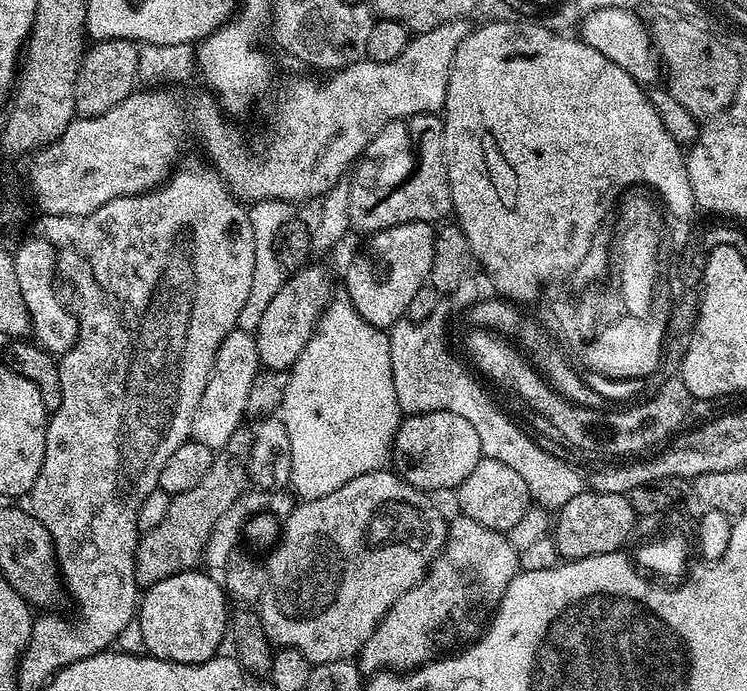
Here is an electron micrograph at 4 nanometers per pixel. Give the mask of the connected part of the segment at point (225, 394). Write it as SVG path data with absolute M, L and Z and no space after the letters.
M234 330L218 346L216 366L202 394L202 402L194 414L191 439L202 446L218 450L230 442L235 432L241 431L243 420L246 420L247 398L254 385L255 376L262 371L255 335L251 332Z

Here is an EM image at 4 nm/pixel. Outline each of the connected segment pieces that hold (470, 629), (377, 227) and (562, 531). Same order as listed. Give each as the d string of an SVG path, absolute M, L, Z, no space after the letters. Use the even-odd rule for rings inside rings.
M460 514L457 517L456 521L453 519L449 523L448 540L439 556L433 560L428 573L409 592L402 594L398 602L394 602L394 606L384 615L372 637L360 647L358 667L361 673L415 670L445 654L452 654L467 645L475 644L484 635L510 582L521 571L520 553L505 533L490 530L482 526L482 522L474 522L474 518L469 516Z
M433 126L418 140L418 163L412 175L406 177L396 189L386 194L380 202L370 208L365 218L358 222L355 231L362 234L381 232L406 222L426 222L435 225L452 212L452 191L448 181L448 163L444 153L444 130ZM444 216L444 217L443 217Z
M585 490L555 513L550 537L556 544L560 558L565 561L581 560L598 554L621 551L625 547L623 544L631 538L632 532L634 536L637 528L638 517L628 496Z

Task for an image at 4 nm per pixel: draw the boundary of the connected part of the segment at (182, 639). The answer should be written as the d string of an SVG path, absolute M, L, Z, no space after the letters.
M200 571L179 572L143 593L138 604L138 625L148 647L147 655L172 664L201 664L221 651L220 643L225 643L230 628L229 601L221 581Z

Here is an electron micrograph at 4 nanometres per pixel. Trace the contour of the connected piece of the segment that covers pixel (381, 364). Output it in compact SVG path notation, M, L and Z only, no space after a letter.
M347 298L332 299L326 311L320 315L320 321L316 324L310 342L306 342L306 350L302 350L302 354L298 354L298 358L292 363L288 372L286 398L282 402L279 415L290 434L290 456L293 458L290 488L297 497L300 495L301 501L326 498L326 494L334 494L334 490L338 490L338 486L346 486L346 482L350 482L350 478L358 478L367 472L379 472L387 469L394 456L396 432L400 428L402 419L402 413L398 406L398 394L394 392L394 374L390 370L390 342L387 331L370 326L370 322L366 322L366 318L362 318L362 314L358 314L358 310L354 310L354 306Z

